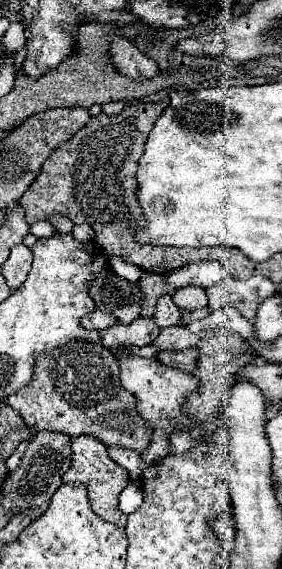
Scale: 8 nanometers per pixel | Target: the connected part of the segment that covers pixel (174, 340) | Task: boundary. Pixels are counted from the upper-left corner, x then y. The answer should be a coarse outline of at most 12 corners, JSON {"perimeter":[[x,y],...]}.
{"perimeter":[[169,326],[155,342],[161,350],[183,350],[199,342],[187,326]]}

